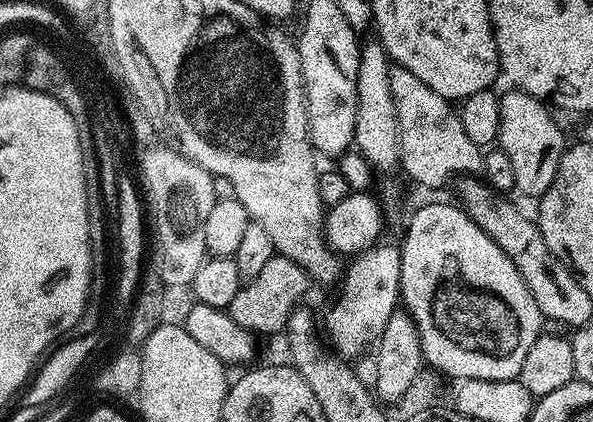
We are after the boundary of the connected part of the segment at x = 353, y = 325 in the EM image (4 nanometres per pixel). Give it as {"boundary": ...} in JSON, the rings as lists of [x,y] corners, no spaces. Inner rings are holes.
{"boundary":[[[378,241],[376,246],[365,250],[344,267],[340,279],[341,291],[333,307],[323,314],[323,334],[338,358],[353,360],[365,349],[372,347],[380,338],[391,312],[398,309],[401,297],[401,248],[400,245]]]}

